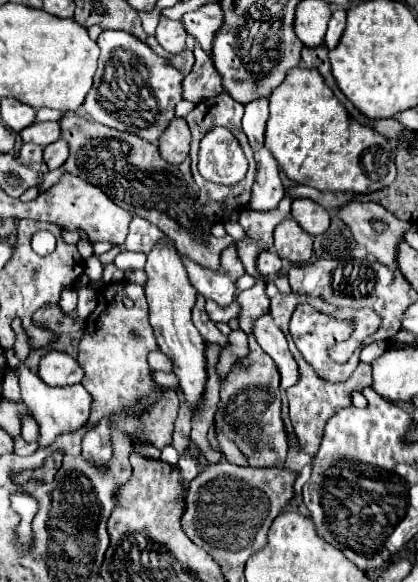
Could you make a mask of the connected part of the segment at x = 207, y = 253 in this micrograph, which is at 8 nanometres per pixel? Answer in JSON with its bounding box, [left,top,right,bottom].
[38,113,234,269]

